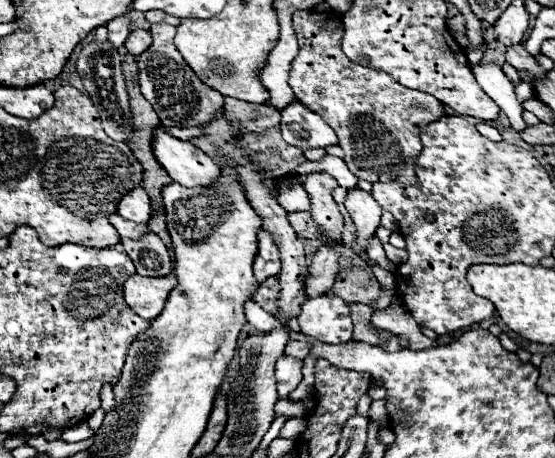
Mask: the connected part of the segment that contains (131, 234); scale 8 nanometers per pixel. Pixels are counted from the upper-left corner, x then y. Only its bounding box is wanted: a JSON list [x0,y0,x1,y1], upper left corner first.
[108,214,148,240]

